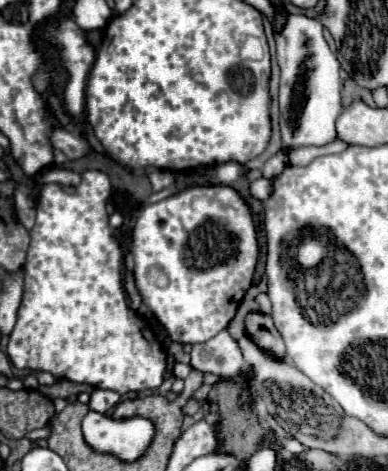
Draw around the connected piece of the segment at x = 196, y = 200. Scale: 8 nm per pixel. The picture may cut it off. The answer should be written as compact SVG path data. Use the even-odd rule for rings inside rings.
M192 186L192 188L186 188L174 196L168 196L164 198L162 202L156 202L156 204L148 204L140 216L138 216L138 222L134 226L134 232L132 232L132 244L130 244L130 250L134 254L134 278L136 278L136 286L142 294L142 300L144 304L152 310L152 314L160 320L160 324L168 330L168 336L174 340L174 342L180 342L180 344L198 344L198 342L206 342L210 338L214 338L220 330L224 330L230 320L234 318L244 294L248 292L250 284L252 284L252 276L254 276L254 268L256 268L256 260L258 260L258 242L256 242L256 230L254 230L254 222L252 222L252 214L250 214L250 208L248 204L244 202L244 198L230 186ZM152 266L158 266L162 268L162 272L168 276L168 286L160 288L156 282L152 282L152 278L146 274Z

